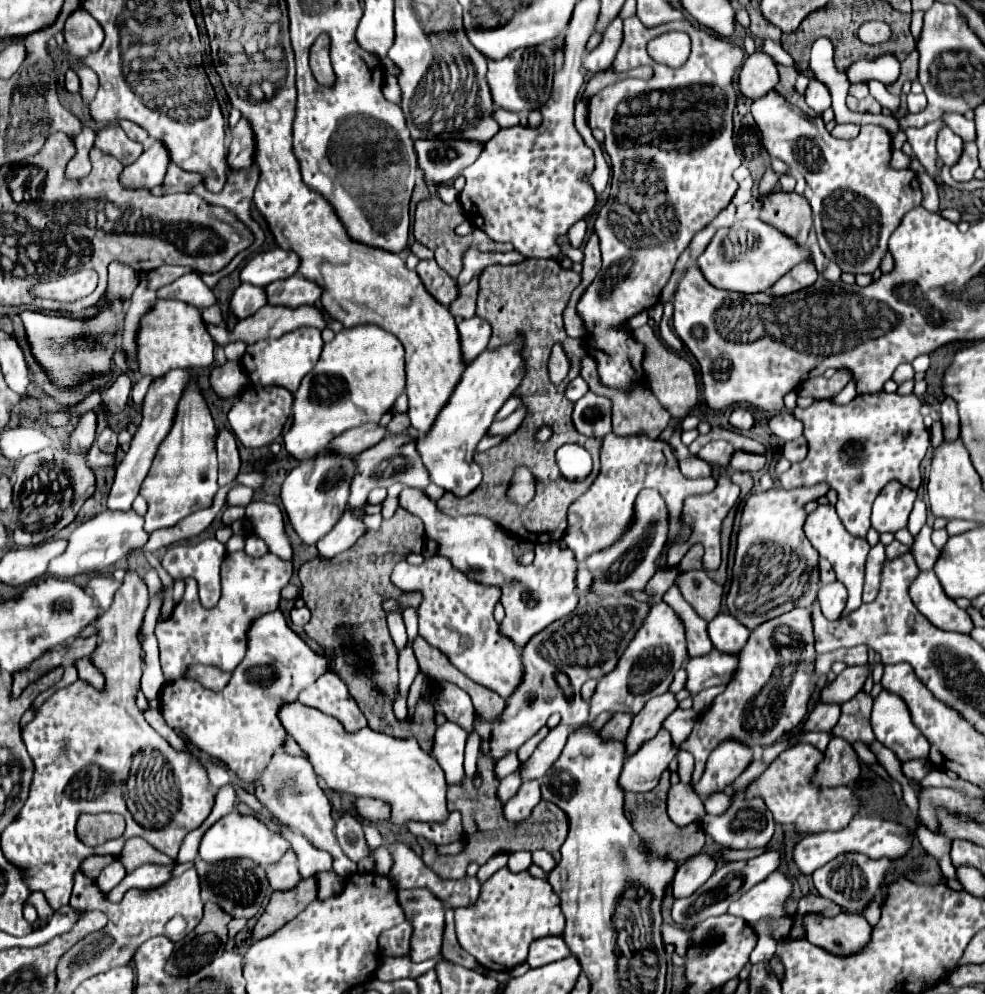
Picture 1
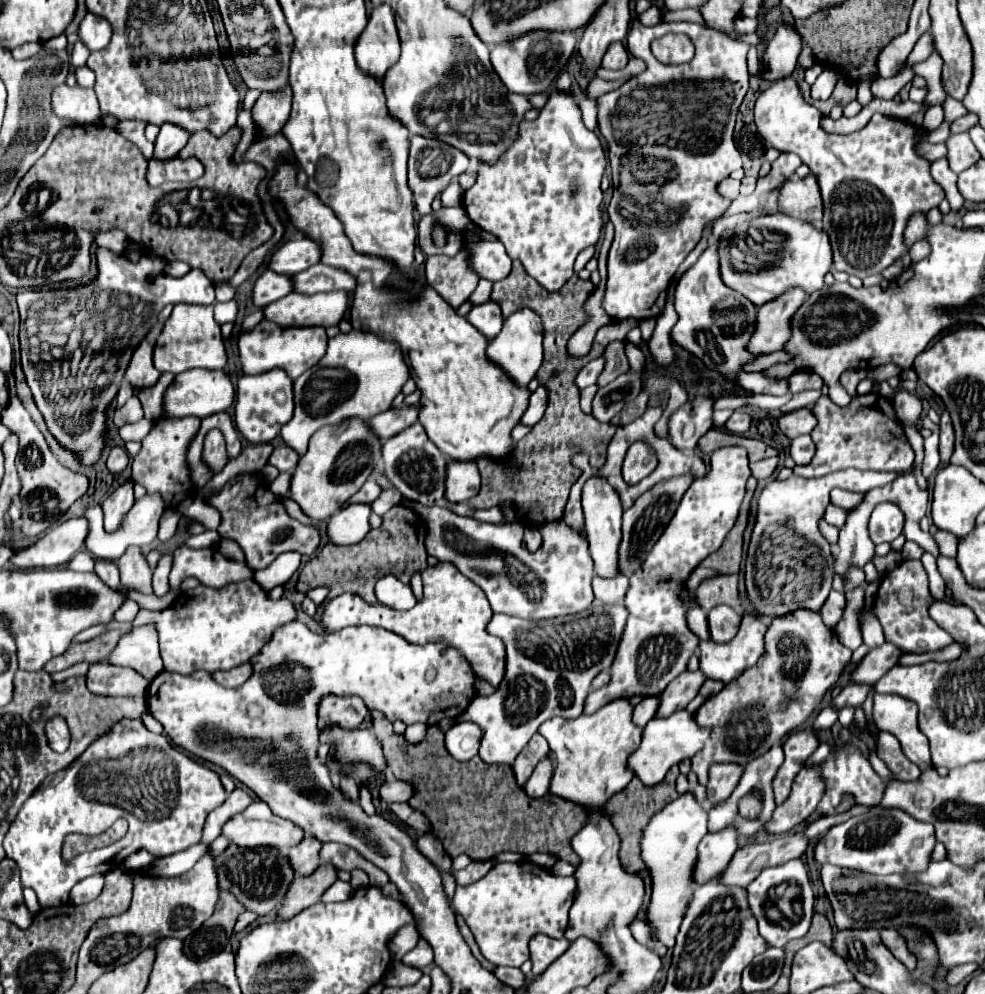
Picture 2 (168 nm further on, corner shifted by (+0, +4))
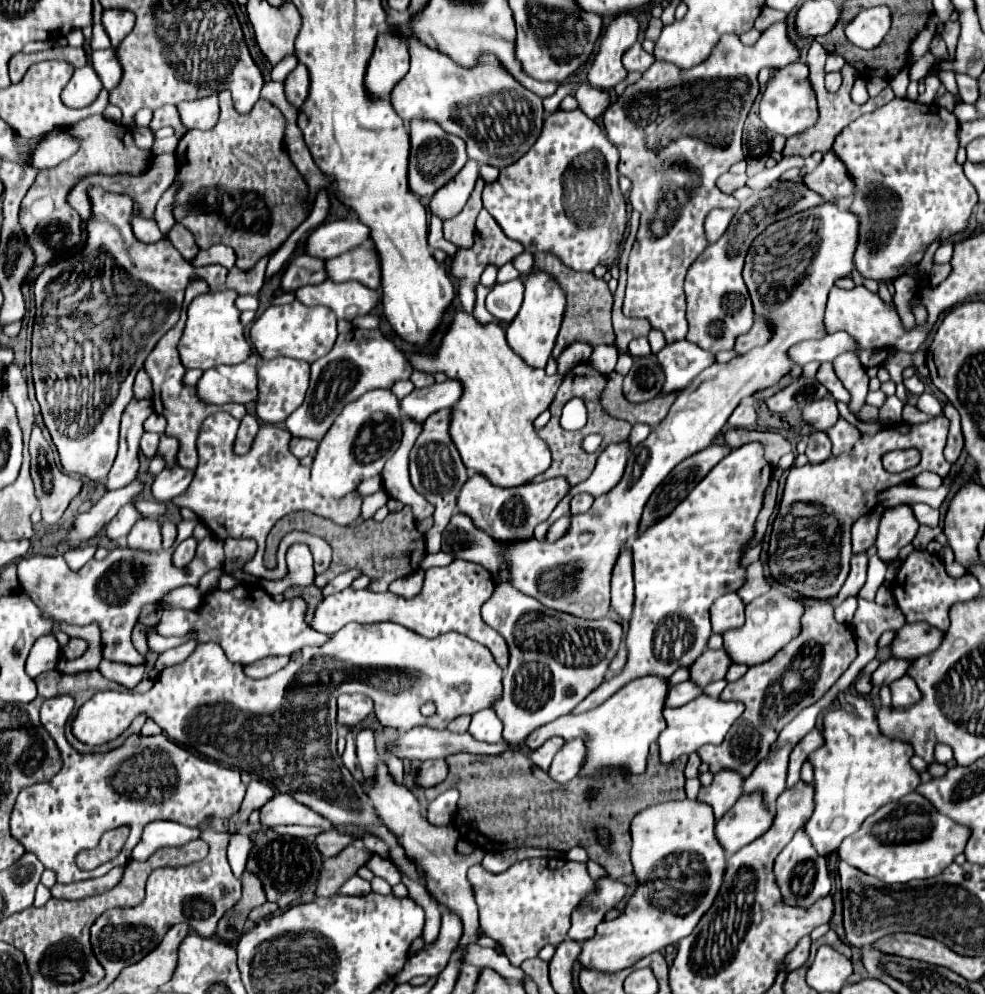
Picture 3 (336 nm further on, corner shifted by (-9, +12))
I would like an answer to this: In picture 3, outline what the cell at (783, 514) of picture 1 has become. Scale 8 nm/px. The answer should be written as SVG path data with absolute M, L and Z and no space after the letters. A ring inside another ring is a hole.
M939 415L925 423L911 425L909 433L899 433L895 427L881 427L875 435L863 433L859 443L847 453L839 457L831 457L819 465L803 465L791 467L785 483L783 501L779 505L779 515L773 523L771 543L769 543L769 565L773 577L791 575L791 581L779 579L783 585L797 589L799 593L815 599L831 599L839 593L841 585L849 575L849 559L851 559L851 527L853 523L865 515L867 503L875 493L889 489L893 485L901 485L911 481L921 471L933 471L939 477L947 477L951 465L943 457L943 447L949 433L947 417ZM915 447L921 451L921 463L903 473L887 473L881 465L881 457L891 449L907 449ZM825 515L835 517L839 523L825 523ZM827 567L825 575L811 573L813 569Z

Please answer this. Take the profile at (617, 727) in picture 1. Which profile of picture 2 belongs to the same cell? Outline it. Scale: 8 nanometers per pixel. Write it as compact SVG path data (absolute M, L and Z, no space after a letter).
M646 697L638 705L634 705L634 715L632 715L634 725L644 727L654 717L656 707L658 707L658 697Z

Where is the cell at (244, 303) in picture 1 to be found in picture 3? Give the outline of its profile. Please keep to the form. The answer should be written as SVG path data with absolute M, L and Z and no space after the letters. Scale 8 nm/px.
M307 253L293 257L287 267L285 273L281 277L281 287L285 291L297 291L303 285L311 285L311 283L323 283L327 281L327 271L325 271L325 261L323 259L315 259Z

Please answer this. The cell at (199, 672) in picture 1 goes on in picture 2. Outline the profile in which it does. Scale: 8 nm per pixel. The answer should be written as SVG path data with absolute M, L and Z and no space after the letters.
M242 663L234 669L228 669L228 671L214 671L212 679L222 687L240 687L250 677L250 671L252 671L252 665Z

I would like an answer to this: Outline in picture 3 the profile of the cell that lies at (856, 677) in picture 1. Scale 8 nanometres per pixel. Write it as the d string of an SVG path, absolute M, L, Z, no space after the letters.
M907 623L897 631L897 637L891 645L893 657L917 659L939 647L943 641L943 631L931 627L929 623Z

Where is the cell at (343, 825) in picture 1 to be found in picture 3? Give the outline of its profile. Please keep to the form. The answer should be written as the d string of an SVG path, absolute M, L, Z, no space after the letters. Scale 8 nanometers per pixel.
M349 729L346 734L346 746L345 750L341 756L344 766L353 773L357 775L355 771L355 765L357 765L357 755L356 755L356 744L355 744L355 733Z

